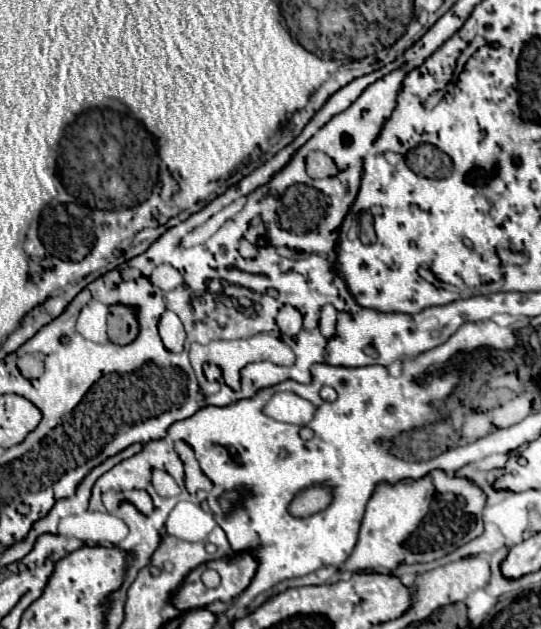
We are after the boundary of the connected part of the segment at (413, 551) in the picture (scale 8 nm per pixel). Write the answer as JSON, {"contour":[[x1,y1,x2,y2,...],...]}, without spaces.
{"contour":[[432,472,422,480,406,480,406,484,380,484,378,492,366,506,358,544,350,558,340,568,342,572,392,572,400,564,432,562,442,558,472,538,482,534,482,508,486,504,484,492,470,480]]}

